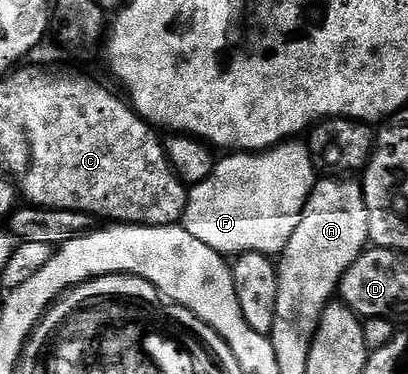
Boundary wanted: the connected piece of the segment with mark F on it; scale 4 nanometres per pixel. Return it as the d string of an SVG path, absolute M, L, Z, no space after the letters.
M300 140L282 142L271 150L229 153L213 165L208 178L187 191L183 228L206 248L225 256L279 255L317 178L307 145Z

